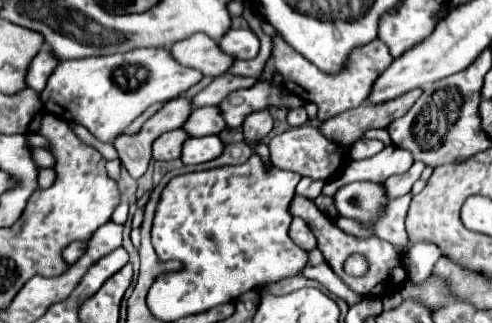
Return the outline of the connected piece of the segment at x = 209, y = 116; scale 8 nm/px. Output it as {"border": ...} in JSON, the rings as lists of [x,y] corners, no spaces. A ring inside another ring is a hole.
{"border":[[[205,106],[205,108],[195,108],[187,122],[183,124],[183,130],[189,136],[209,136],[209,134],[219,134],[225,128],[225,122],[221,120],[221,114],[217,112],[215,106]]]}

